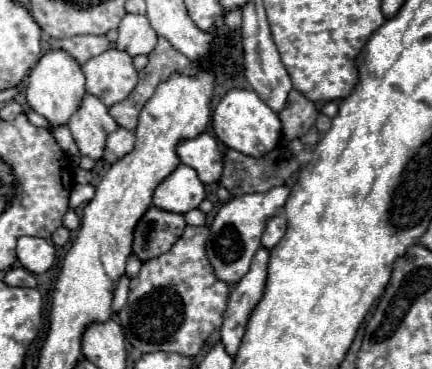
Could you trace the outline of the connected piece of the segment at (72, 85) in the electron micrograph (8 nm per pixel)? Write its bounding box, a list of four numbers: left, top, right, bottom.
[27,50,85,128]

